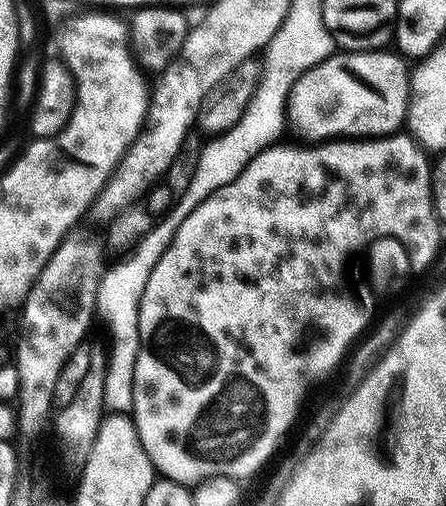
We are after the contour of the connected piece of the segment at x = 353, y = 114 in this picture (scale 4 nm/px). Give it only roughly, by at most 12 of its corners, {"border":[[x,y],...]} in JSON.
{"border":[[335,52],[295,82],[308,142],[381,138],[405,123],[410,68]]}

